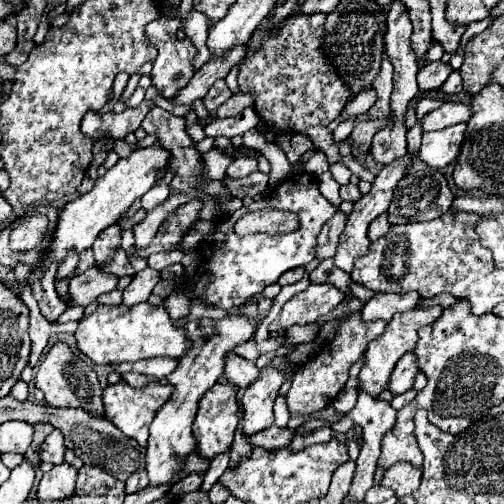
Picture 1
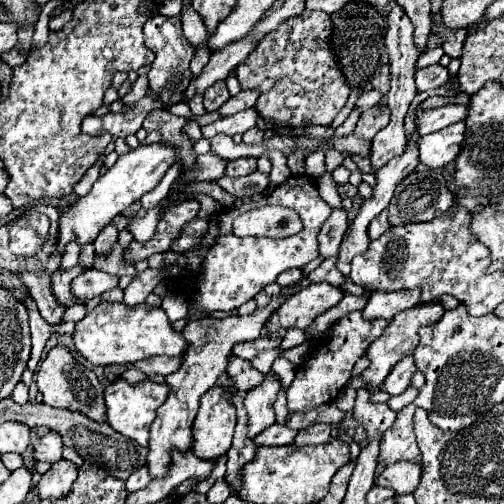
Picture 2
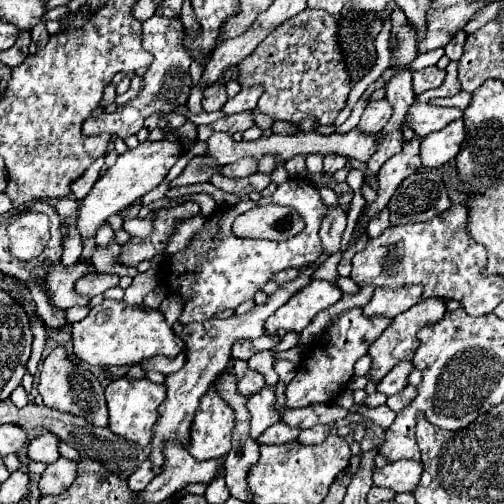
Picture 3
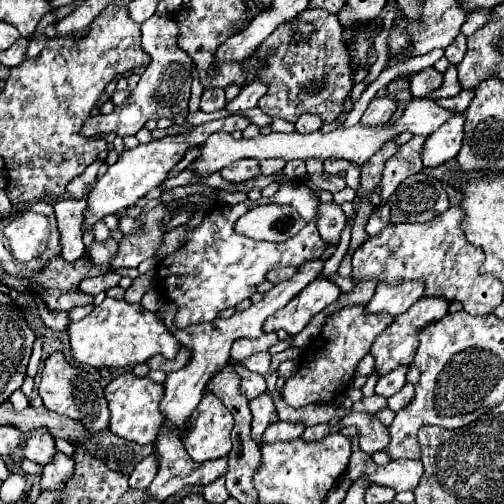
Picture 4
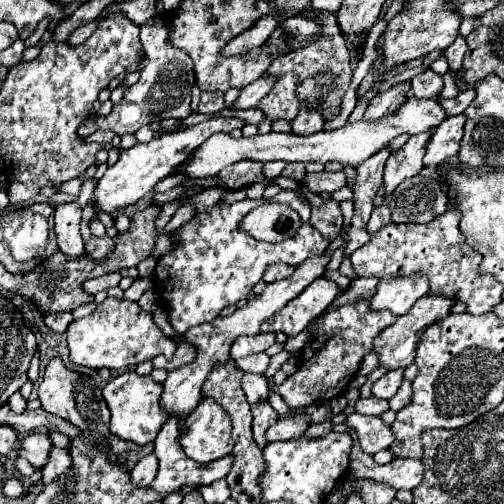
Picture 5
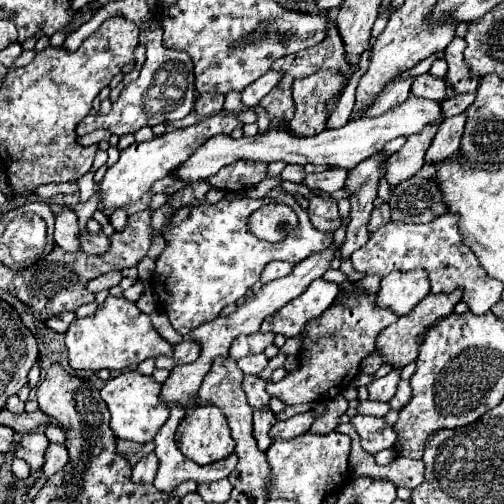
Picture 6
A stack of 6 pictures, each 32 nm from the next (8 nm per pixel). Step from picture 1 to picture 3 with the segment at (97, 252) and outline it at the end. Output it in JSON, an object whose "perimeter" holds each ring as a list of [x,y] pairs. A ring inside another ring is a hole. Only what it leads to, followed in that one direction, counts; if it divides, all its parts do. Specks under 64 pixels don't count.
{"perimeter":[[[100,224],[100,228],[98,228],[94,238],[96,238],[98,246],[108,246],[108,242],[114,240],[114,230],[108,224]]]}

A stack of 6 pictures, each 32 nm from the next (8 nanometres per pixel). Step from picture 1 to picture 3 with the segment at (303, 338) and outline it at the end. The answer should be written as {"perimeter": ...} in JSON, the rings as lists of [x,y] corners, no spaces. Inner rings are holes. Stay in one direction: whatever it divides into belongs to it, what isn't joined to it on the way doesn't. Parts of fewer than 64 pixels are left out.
{"perimeter":[[[288,332],[284,338],[274,348],[272,348],[272,352],[277,353],[297,346],[299,338],[300,333]]]}

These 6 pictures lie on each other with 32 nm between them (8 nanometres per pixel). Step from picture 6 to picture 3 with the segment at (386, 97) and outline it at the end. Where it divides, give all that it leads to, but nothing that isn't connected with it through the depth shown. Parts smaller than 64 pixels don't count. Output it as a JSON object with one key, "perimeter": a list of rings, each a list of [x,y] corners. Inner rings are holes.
{"perimeter":[[[382,98],[368,104],[358,126],[364,128],[364,132],[378,132],[386,126],[390,116],[392,116],[392,104],[386,98]]]}

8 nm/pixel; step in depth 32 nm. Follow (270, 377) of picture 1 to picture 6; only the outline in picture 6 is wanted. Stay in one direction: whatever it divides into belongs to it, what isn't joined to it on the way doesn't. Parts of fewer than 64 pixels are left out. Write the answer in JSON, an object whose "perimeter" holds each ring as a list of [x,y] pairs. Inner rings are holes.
{"perimeter":[[[254,410],[254,438],[262,452],[266,452],[268,446],[274,442],[268,434],[274,424],[276,424],[276,418],[272,410]]]}

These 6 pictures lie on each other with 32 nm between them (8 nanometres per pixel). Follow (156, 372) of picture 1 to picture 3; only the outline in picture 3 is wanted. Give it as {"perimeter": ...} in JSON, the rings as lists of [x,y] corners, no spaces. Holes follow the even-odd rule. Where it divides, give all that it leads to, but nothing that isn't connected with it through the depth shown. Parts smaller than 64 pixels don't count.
{"perimeter":[[[182,350],[176,358],[166,358],[166,356],[154,356],[150,360],[144,360],[140,366],[146,368],[146,370],[158,370],[162,374],[170,374],[170,372],[176,372],[180,370],[182,366],[186,364],[186,352]]]}

